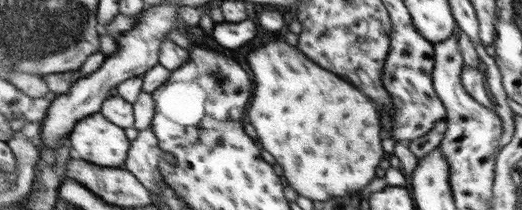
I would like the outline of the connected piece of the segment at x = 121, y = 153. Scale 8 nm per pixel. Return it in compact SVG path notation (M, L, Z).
M101 111L82 119L70 133L73 148L79 153L78 157L102 167L124 167L124 161L129 158L131 141L126 137L124 128L112 123Z

